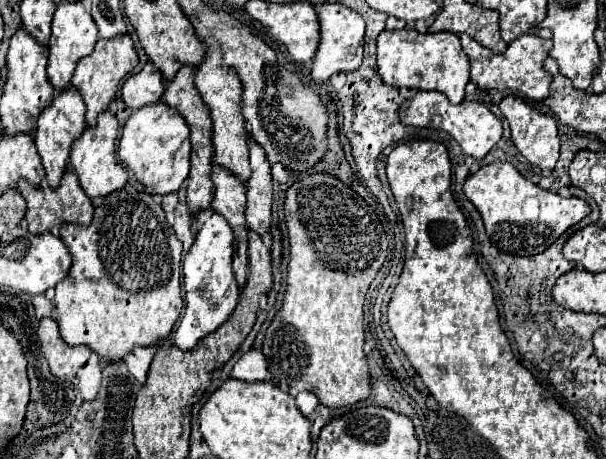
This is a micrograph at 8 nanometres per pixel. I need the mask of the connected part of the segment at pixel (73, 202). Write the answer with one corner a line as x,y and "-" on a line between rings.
66,170
62,174
60,186
58,188
50,188
50,186
32,186
30,182
20,180
18,182
18,192
24,196
26,200
26,222
28,222
28,230
32,234
42,234
46,230
58,228
64,222
74,222
74,224
90,224
92,220
92,202
90,198
84,194
82,186
78,184
78,178
72,170

